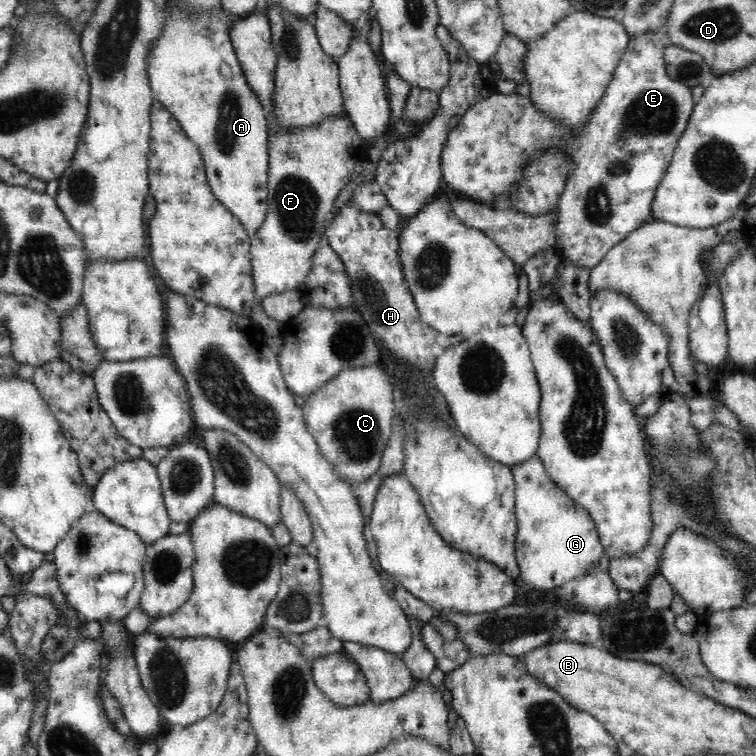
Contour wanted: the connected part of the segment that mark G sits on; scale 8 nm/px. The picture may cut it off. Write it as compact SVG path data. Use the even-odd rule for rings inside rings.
M530 457L512 469L515 480L515 506L517 533L515 534L515 555L519 566L518 580L529 584L535 590L553 590L560 584L576 580L586 574L607 572L610 558L601 544L598 529L582 505L570 500L564 491L552 482L546 474L544 463L537 457Z

